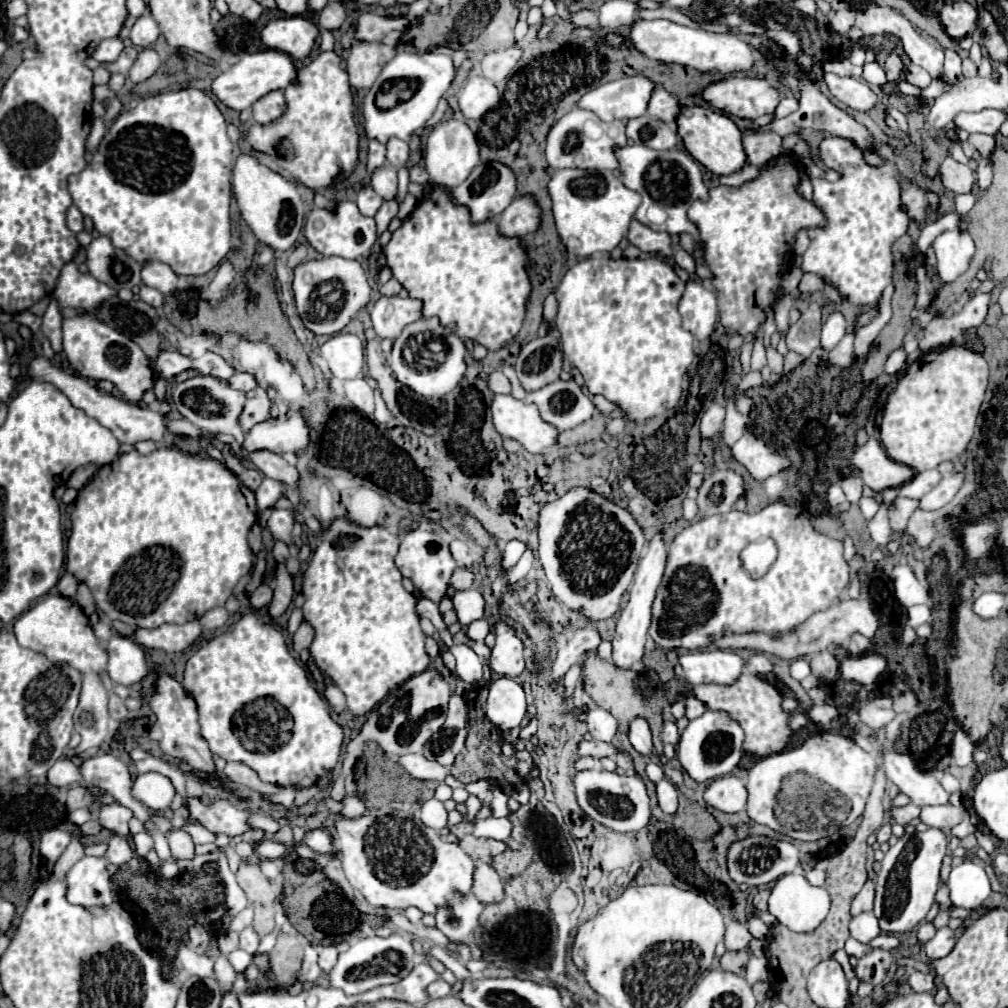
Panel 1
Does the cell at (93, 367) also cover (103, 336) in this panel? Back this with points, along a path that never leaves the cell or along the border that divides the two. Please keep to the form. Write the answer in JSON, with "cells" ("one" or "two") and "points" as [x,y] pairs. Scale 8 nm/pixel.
{"cells":"one","points":[[91,349]]}

